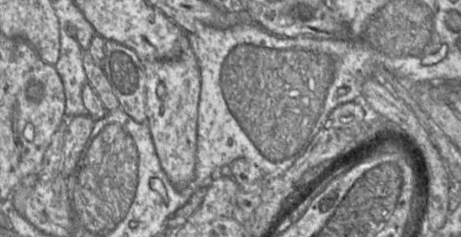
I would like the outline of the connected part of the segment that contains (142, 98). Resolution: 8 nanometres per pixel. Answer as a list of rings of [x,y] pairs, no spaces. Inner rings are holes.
[[[105,40],[103,71],[120,107],[139,123],[147,123],[146,71],[134,50],[118,42]]]

